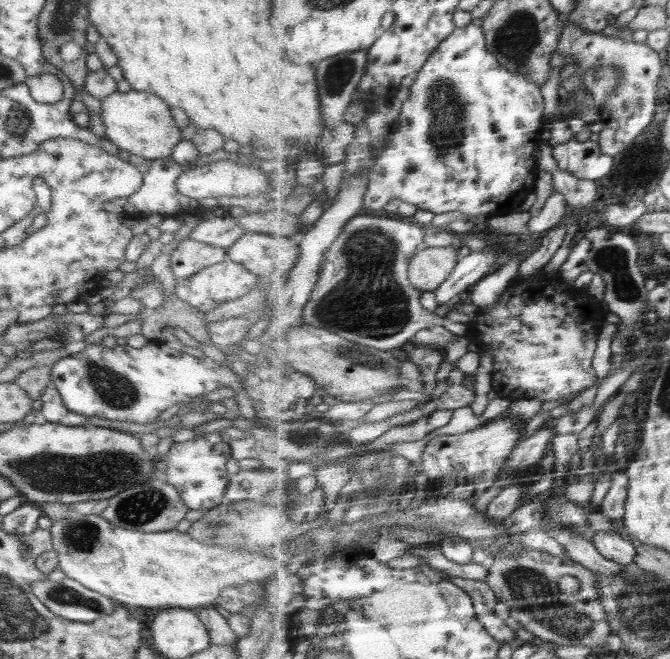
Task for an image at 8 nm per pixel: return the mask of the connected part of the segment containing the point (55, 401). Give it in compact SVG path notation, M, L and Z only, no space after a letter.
M53 384L44 388L44 393L39 400L42 401L41 421L64 426L89 426L88 417L75 414L64 406L64 402Z

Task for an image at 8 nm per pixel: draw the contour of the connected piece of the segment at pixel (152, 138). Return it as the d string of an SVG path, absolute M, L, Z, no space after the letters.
M131 89L128 92L117 90L100 102L106 137L114 145L146 160L171 158L172 148L182 140L182 129L178 128L172 119L170 107L161 98L152 93Z

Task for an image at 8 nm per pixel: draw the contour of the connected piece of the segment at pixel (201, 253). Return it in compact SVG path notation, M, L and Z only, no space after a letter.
M189 238L176 246L170 262L174 276L179 280L188 278L203 268L221 263L227 258L225 249Z

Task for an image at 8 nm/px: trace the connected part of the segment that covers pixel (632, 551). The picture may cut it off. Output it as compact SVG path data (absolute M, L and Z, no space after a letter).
M598 532L594 542L606 558L615 560L620 564L629 566L637 560L638 547L620 532L614 534Z

